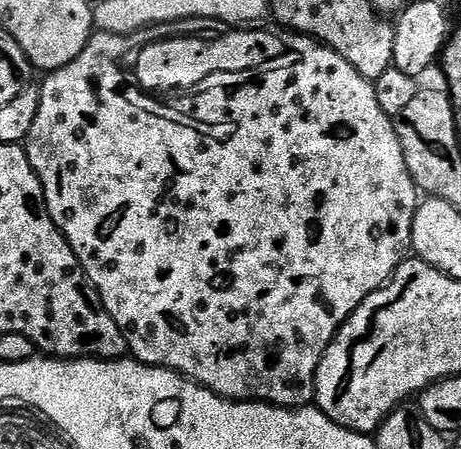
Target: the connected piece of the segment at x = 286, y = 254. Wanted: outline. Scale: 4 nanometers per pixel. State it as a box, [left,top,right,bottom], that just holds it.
[25,26,421,410]

